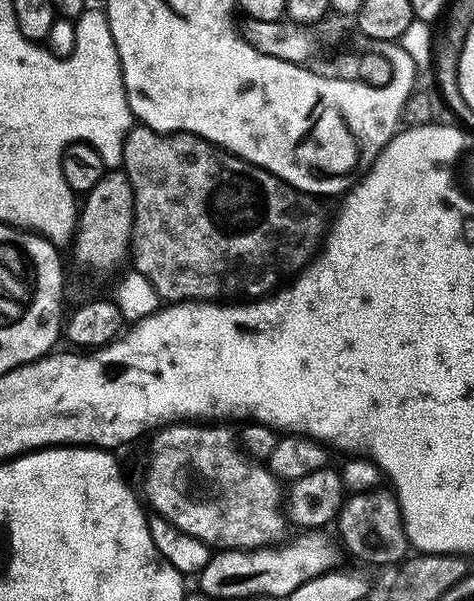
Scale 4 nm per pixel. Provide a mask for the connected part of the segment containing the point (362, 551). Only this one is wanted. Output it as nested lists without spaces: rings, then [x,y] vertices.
[[[378,486],[369,492],[352,493],[342,503],[337,513],[335,529],[341,535],[340,543],[353,556],[366,560],[369,564],[400,565],[410,555],[411,545],[405,533],[405,523],[401,517],[401,507],[392,491]]]

